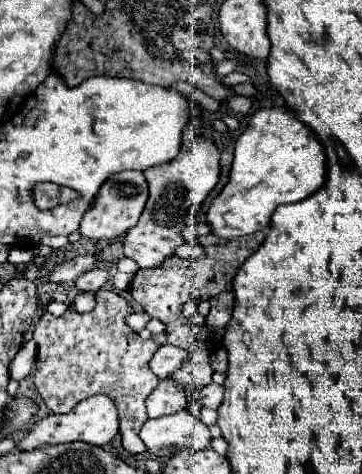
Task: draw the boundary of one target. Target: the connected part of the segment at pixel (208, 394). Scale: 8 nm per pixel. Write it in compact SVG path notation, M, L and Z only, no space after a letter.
M208 383L206 387L200 389L202 407L218 409L218 405L222 403L222 395L224 395L224 387L222 387L222 385L218 385L218 383Z

